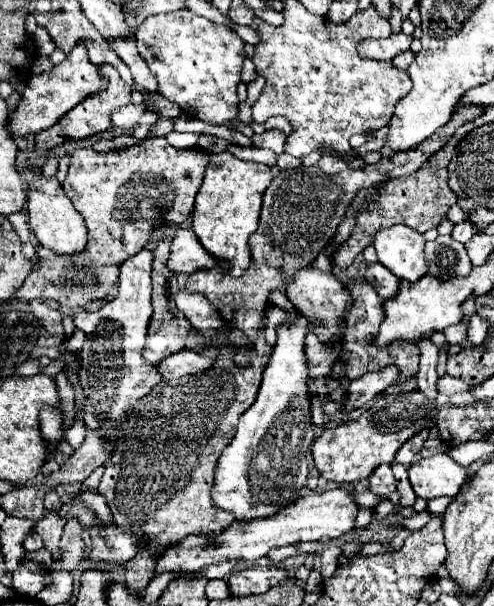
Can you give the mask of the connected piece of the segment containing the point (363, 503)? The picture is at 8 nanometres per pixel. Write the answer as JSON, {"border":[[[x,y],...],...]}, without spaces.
{"border":[[[372,491],[366,493],[356,493],[356,503],[360,503],[360,507],[376,507],[378,503],[382,503],[380,495],[372,495]]]}

